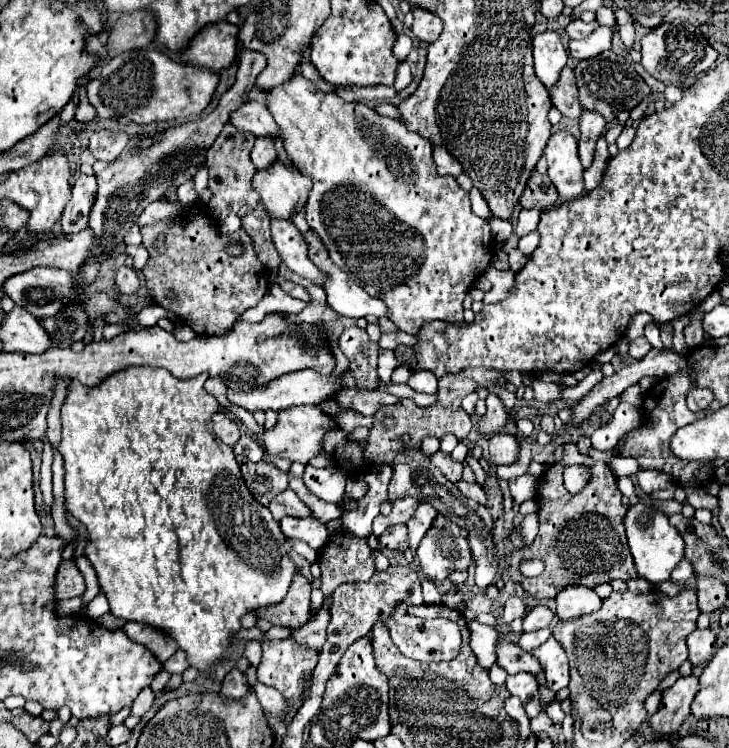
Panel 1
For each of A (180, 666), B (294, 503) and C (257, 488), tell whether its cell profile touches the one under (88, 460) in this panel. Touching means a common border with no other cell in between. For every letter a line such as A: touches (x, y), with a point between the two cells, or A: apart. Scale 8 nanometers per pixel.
A: touches (185, 655)
B: touches (272, 515)
C: touches (245, 484)

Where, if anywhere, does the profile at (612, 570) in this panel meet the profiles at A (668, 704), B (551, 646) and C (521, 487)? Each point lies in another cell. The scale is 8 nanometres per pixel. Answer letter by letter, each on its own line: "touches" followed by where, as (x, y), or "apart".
A: apart
B: apart
C: touches (537, 487)

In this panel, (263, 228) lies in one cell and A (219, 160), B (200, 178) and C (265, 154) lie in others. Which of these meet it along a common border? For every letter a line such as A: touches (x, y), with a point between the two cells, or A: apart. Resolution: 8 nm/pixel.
A: touches (250, 212)
B: apart
C: apart

